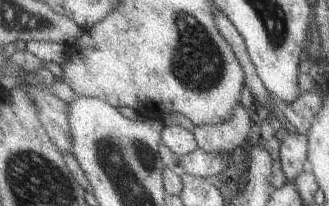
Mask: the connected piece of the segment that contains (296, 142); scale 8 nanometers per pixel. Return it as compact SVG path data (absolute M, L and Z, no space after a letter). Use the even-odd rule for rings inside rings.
M283 132L279 137L279 163L285 179L293 182L303 169L306 160L306 136L293 132Z

